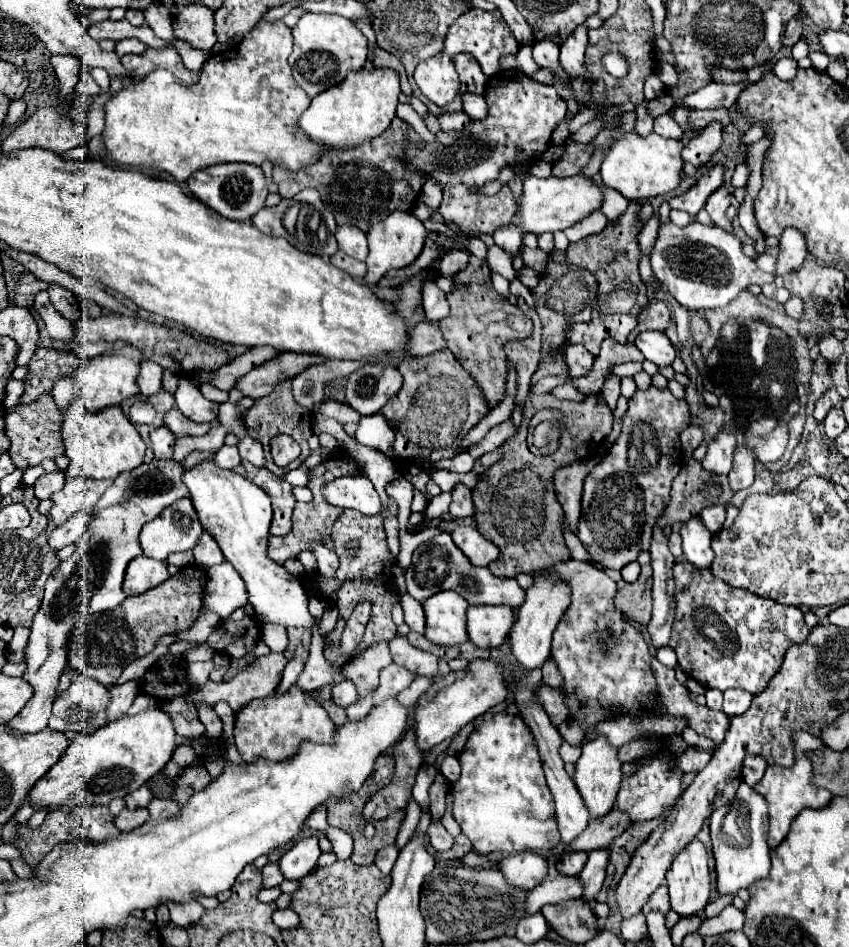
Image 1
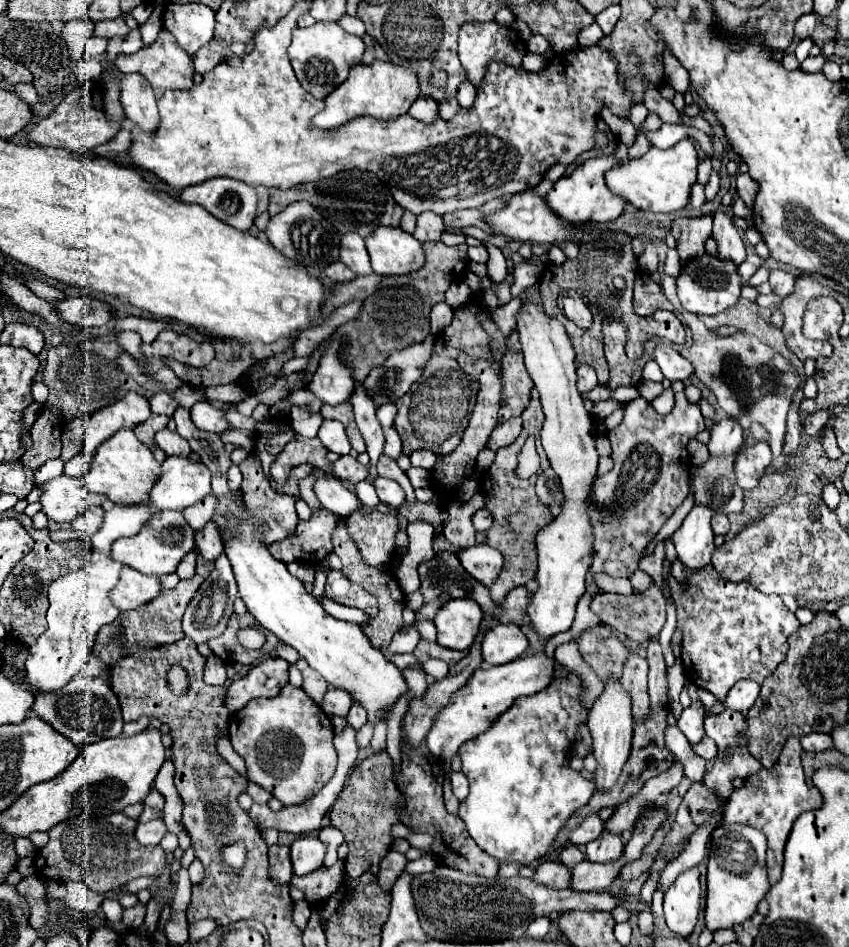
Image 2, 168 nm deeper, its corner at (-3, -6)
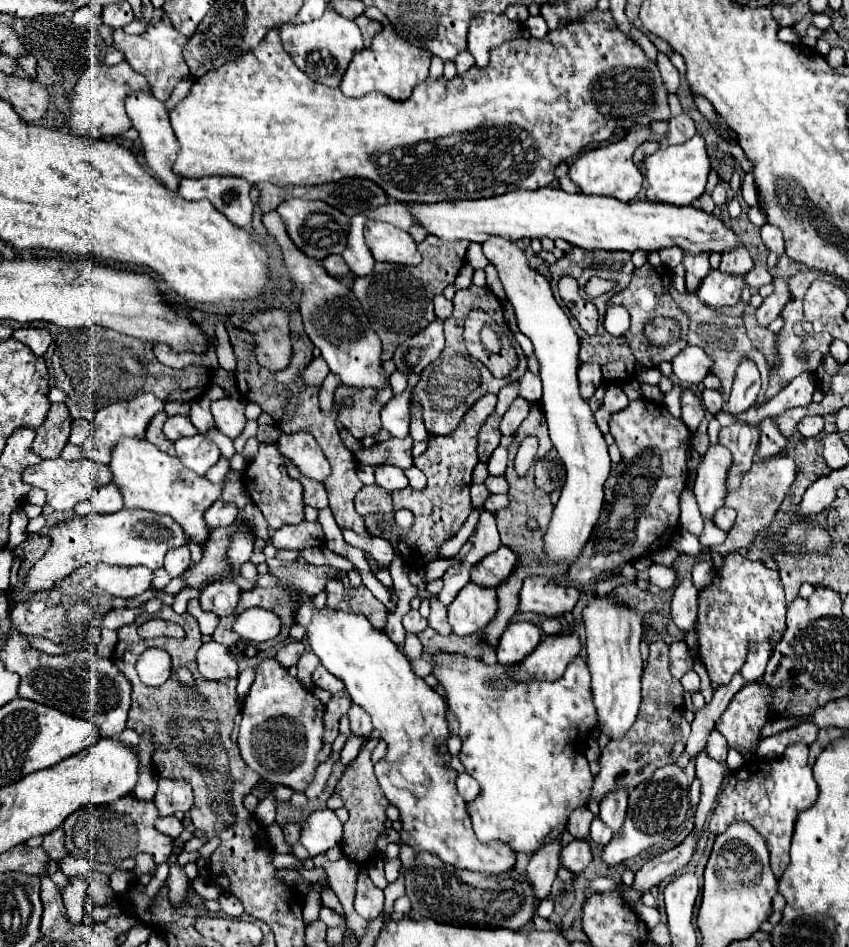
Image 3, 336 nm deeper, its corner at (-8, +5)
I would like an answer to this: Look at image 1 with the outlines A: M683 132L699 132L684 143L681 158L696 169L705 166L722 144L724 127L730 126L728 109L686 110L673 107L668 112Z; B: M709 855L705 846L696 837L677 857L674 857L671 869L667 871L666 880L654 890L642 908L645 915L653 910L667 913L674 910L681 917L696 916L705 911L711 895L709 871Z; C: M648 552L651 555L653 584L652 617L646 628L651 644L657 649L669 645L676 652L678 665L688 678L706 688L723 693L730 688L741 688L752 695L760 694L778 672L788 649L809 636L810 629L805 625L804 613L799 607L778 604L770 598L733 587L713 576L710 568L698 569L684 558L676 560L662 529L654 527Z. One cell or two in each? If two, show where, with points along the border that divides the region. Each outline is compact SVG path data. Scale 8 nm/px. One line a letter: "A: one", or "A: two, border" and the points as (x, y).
A: two, border (724, 126), (716, 120), (707, 124), (699, 132)
B: two, border (665, 880), (667, 895), (671, 909)
C: two, border (676, 560), (672, 568), (675, 584), (675, 611), (668, 644)

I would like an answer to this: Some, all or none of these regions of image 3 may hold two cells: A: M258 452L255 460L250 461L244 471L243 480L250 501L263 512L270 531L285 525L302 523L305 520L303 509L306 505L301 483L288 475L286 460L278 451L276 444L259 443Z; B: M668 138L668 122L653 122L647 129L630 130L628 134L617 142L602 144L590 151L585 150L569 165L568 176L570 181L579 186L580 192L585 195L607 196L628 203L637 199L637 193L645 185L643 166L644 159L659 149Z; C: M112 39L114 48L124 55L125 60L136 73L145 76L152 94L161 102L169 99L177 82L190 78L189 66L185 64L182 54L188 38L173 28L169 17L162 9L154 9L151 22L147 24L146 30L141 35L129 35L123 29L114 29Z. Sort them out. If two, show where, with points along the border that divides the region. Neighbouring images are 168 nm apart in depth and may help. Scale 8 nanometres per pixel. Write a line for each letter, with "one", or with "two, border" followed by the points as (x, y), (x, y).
A: one
B: two, border (660, 144), (648, 141), (643, 143), (633, 153), (633, 161), (642, 169)
C: one

